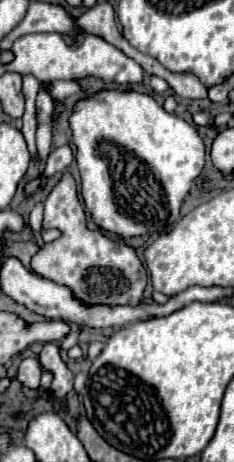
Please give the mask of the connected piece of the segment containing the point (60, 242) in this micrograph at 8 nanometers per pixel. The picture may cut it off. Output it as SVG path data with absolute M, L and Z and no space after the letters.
M64 175L60 179L60 183L50 191L50 195L46 197L44 201L44 209L46 209L46 215L48 221L54 221L56 219L56 227L62 231L62 237L52 241L52 243L46 243L34 257L32 257L32 269L34 273L54 281L54 283L62 283L66 287L70 287L74 291L74 295L78 299L82 299L84 303L106 303L106 305L138 305L140 299L142 299L142 293L144 293L144 287L148 283L148 271L146 267L142 265L142 261L138 259L138 255L134 253L132 247L124 245L124 243L118 243L118 241L112 241L108 239L104 233L100 231L90 231L86 227L86 215L84 215L84 209L82 209L82 203L78 199L78 193L76 193L76 183L70 175Z

